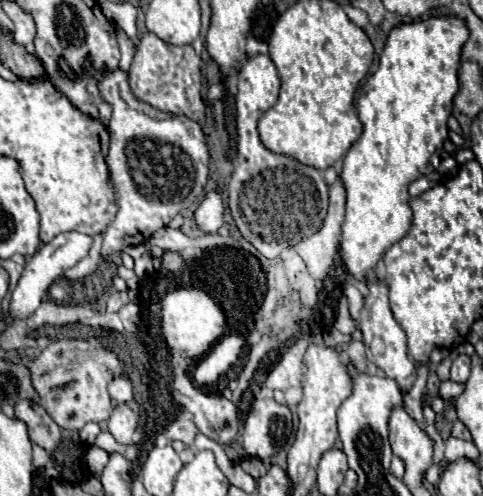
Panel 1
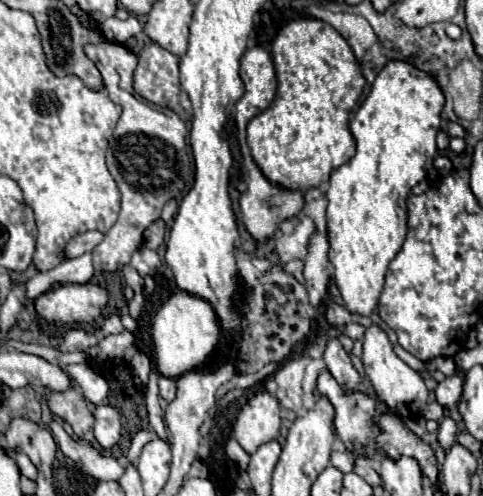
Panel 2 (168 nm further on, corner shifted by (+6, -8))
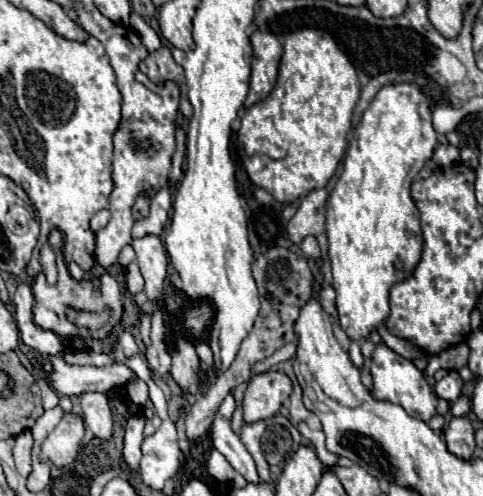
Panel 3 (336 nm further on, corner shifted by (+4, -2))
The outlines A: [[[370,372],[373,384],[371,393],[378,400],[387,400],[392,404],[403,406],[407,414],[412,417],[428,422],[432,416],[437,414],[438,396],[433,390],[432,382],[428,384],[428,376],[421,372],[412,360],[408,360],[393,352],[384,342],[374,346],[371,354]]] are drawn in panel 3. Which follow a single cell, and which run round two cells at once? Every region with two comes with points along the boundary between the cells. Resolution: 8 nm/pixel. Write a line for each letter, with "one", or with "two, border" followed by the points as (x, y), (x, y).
A: one

